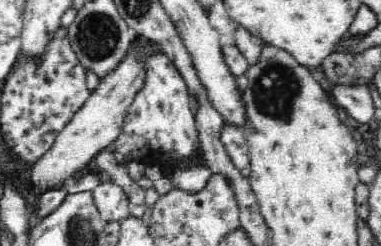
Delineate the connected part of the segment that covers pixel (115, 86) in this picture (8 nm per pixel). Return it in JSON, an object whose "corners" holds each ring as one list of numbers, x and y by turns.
{"corners":[[137,36,131,41,124,57,108,73,99,77,96,89,90,92,84,105,59,131,52,148,33,164,29,183,33,199,52,188,62,187,68,177,92,168,92,161,102,151,112,147,112,143,120,136,130,105,144,89,148,61,156,53,165,55,164,46,160,42]]}

